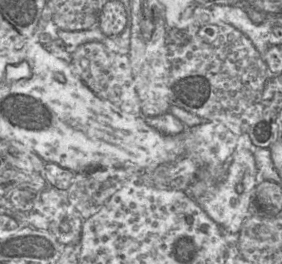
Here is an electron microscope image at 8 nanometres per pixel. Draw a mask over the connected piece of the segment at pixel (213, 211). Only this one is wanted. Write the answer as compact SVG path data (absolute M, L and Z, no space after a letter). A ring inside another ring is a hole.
M238 147L232 155L226 176L200 197L193 199L225 234L236 237L244 221L253 211L255 192L259 181L260 174L253 152L247 148Z

